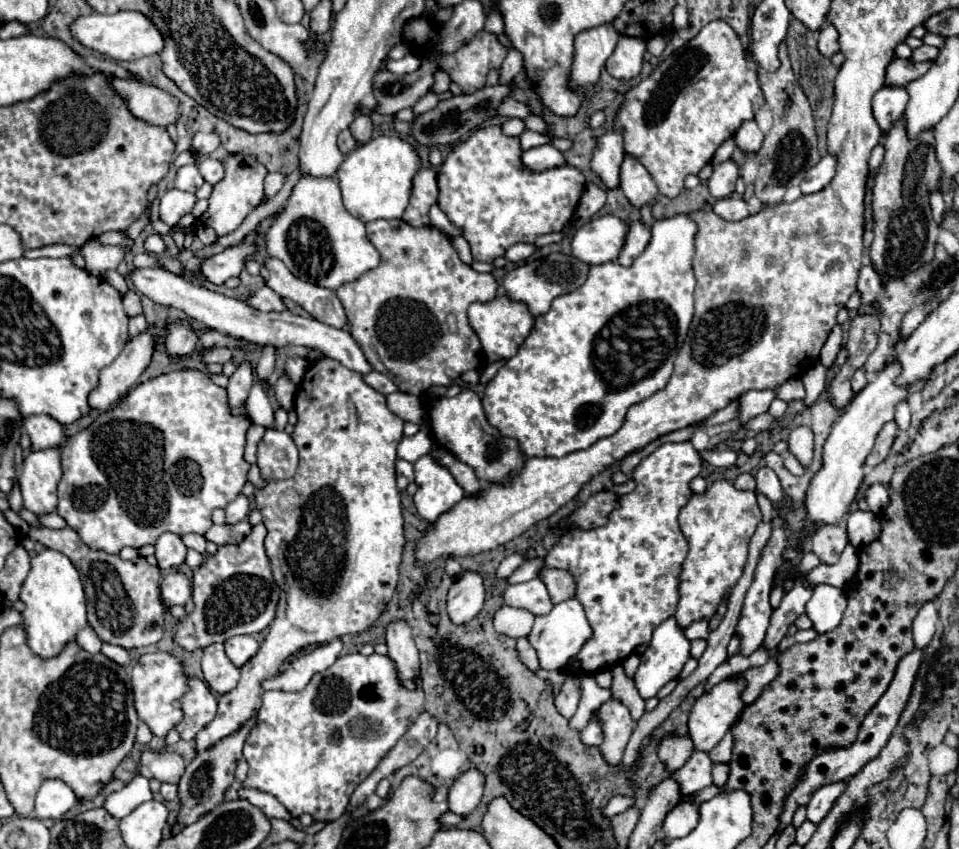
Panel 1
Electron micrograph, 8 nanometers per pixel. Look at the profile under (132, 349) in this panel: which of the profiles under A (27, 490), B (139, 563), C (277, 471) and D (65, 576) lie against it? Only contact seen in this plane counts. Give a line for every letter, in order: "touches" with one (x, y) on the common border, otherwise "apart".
A: apart
B: apart
C: apart
D: apart

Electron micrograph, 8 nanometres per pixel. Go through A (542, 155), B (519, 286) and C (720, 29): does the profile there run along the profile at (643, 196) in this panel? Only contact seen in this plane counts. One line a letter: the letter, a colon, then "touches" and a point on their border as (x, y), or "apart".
A: apart
B: apart
C: touches (646, 169)

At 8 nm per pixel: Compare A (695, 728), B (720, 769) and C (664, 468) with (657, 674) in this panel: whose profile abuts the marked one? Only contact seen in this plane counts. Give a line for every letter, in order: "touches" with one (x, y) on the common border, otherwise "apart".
A: apart
B: apart
C: touches (658, 625)

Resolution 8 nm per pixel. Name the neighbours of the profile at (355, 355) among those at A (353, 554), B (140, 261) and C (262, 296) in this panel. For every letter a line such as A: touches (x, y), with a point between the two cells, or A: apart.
A: touches (344, 365)
B: touches (147, 266)
C: touches (262, 311)

